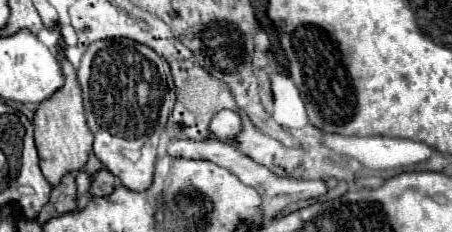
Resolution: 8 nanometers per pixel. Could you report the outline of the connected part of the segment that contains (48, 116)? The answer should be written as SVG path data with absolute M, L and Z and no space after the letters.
M61 58L61 66L65 72L63 90L59 90L59 94L55 94L55 98L41 102L39 108L35 110L35 118L33 118L35 142L37 142L37 150L39 150L39 158L41 158L41 172L51 186L57 186L67 172L81 170L87 164L87 158L89 158L91 146L93 146L93 134L85 122L81 88L77 82L75 68L63 58Z

